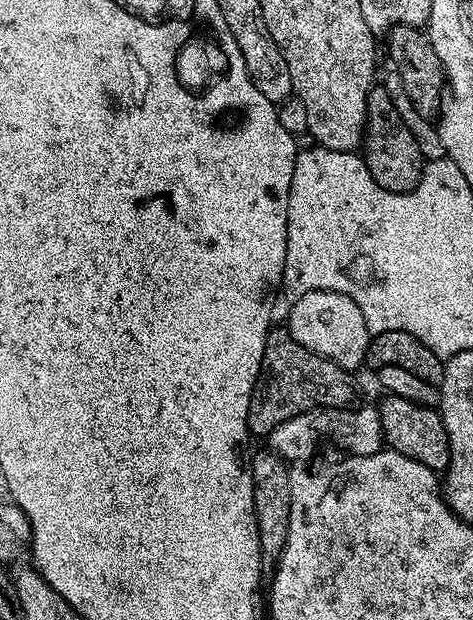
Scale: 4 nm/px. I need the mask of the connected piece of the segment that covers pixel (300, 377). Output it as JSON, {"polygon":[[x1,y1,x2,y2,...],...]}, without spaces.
{"polygon":[[271,326,266,334,262,368,248,405,251,436,269,436,280,421,288,421,288,417,296,417,317,407,350,407,355,402,354,378,351,372,330,359,312,353,312,349,304,349,304,345,291,337,285,326]]}

